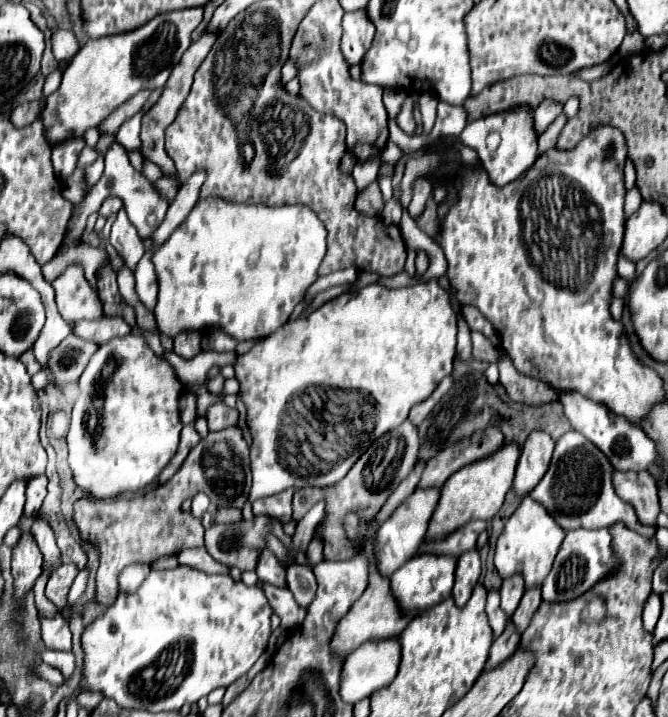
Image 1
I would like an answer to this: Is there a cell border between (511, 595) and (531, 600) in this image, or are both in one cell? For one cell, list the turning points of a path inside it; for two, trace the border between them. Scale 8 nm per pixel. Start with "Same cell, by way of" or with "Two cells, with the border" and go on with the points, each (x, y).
Two cells, with the border (511, 618), (512, 615), (514, 615), (514, 613), (516, 612), (516, 609), (518, 608), (518, 605), (520, 604), (522, 597), (524, 596), (525, 588)

